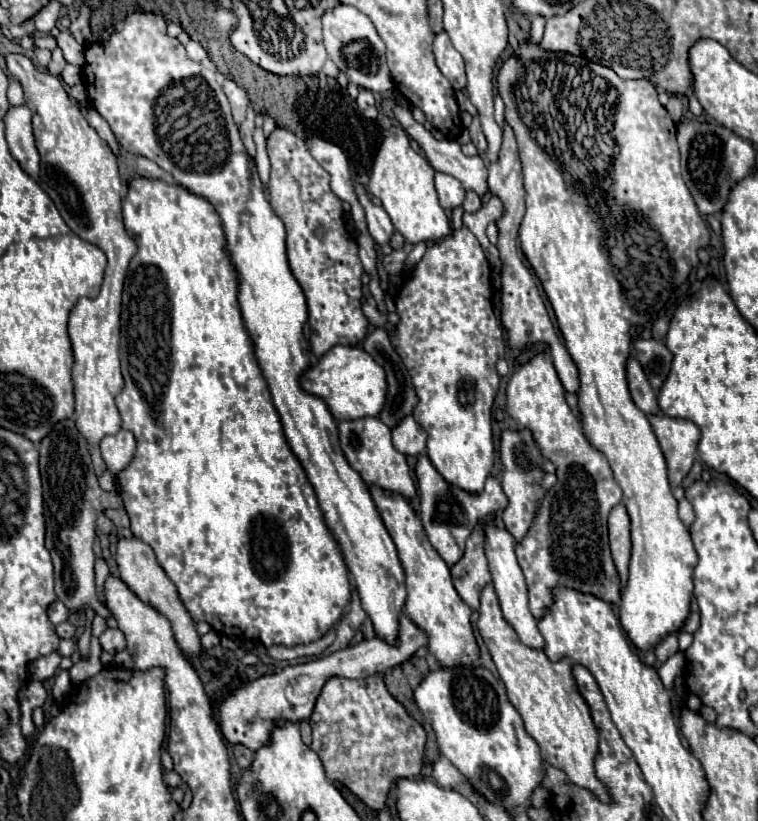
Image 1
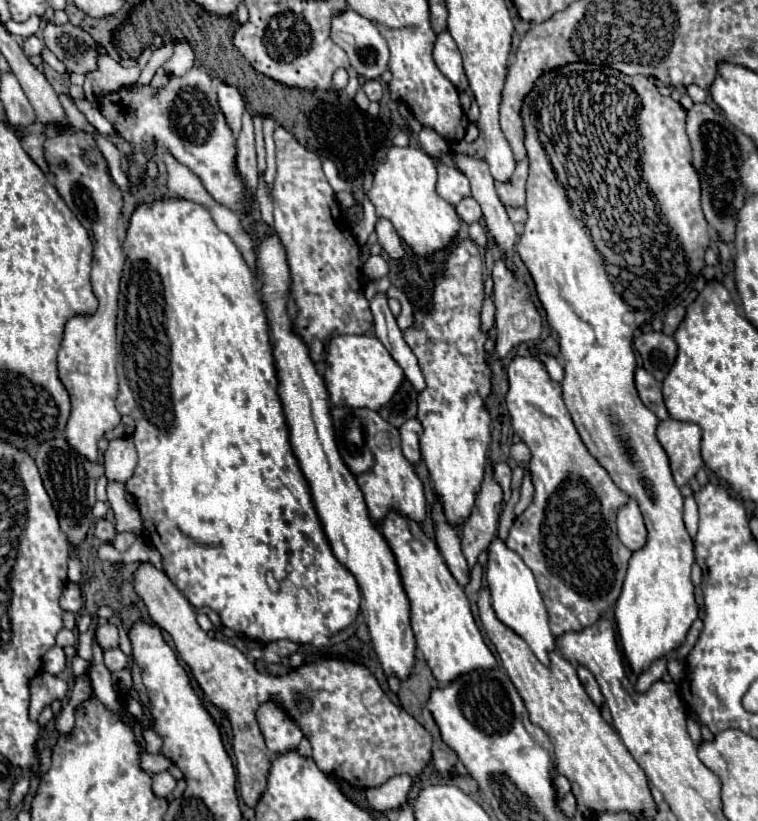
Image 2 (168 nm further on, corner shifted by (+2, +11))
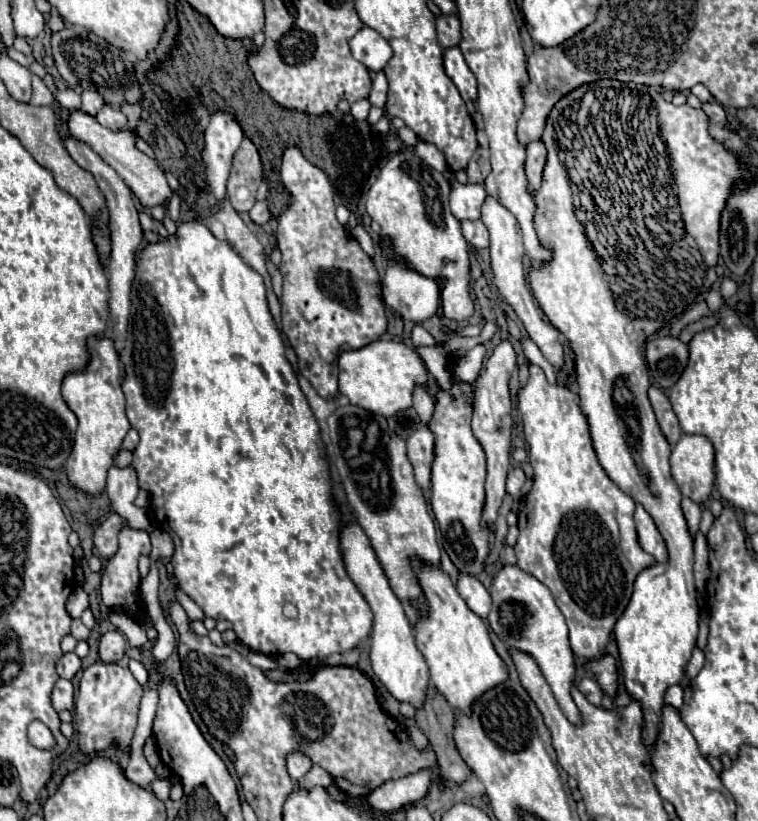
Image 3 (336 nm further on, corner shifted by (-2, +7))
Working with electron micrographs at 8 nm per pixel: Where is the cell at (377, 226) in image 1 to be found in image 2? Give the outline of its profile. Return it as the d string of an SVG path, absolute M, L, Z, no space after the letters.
M379 217L377 223L375 223L375 233L377 233L377 239L379 239L379 245L383 247L383 251L393 259L393 261L401 261L405 251L403 251L403 241L401 237L397 235L393 223L385 217Z

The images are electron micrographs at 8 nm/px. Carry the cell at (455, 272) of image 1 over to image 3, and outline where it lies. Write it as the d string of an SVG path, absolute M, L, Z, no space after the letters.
M453 381L451 391L441 391L435 403L435 415L431 419L431 431L435 433L435 463L431 477L431 507L443 535L443 549L451 557L453 565L467 575L479 577L489 557L491 531L481 523L485 505L485 453L471 431L473 413L473 385L457 385Z

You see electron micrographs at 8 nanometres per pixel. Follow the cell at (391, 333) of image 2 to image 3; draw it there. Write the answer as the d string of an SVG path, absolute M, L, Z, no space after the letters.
M421 387L415 389L413 407L415 407L415 411L417 411L419 417L421 417L421 423L423 423L423 425L429 425L429 421L431 421L431 417L433 417L433 399L431 399L431 395L429 395L427 391L423 391Z

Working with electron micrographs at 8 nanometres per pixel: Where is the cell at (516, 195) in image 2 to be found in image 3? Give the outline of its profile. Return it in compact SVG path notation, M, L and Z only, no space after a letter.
M541 139L527 143L525 171L527 171L527 179L529 179L533 191L537 191L537 187L541 185L541 175L543 175L545 163L547 163L547 149L545 149L545 143L543 143Z

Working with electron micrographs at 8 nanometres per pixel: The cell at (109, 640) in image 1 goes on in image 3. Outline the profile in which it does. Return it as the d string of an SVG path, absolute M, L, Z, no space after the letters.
M107 631L99 641L99 657L103 663L115 663L125 655L127 641L121 631Z

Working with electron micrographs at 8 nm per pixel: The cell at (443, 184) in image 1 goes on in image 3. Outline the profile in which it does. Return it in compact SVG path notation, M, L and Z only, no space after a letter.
M455 181L451 189L451 211L459 221L477 221L481 219L481 205L487 199L483 185L461 185Z

